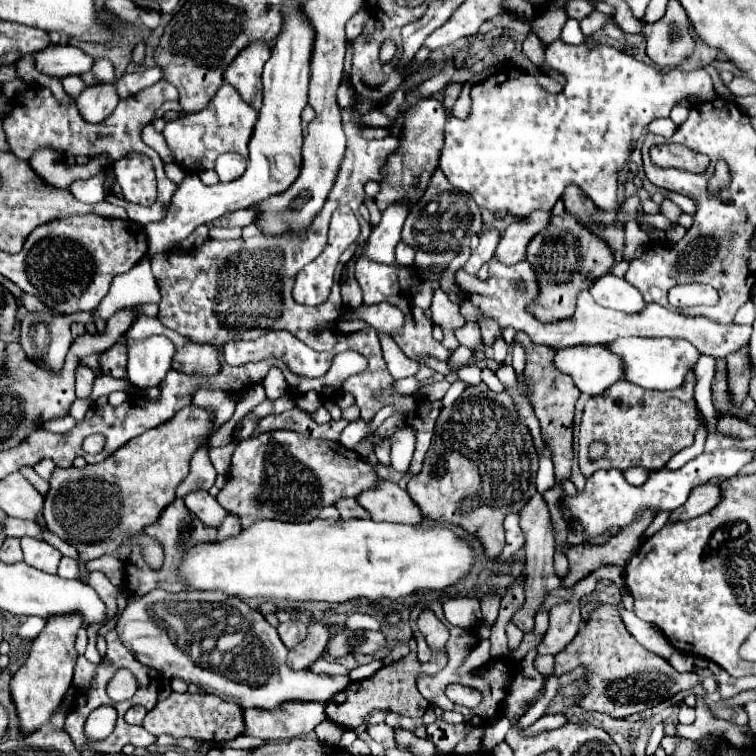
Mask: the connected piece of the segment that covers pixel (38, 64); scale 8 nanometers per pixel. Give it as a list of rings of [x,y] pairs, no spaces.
[[[55,45],[45,47],[33,55],[35,69],[43,75],[51,77],[67,77],[81,75],[93,65],[93,57],[83,53],[73,45]]]

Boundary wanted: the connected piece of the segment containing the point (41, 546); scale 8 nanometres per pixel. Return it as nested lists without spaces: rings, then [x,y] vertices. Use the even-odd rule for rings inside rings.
[[[21,537],[21,549],[25,553],[25,563],[45,573],[57,573],[61,553],[55,547],[37,537]]]

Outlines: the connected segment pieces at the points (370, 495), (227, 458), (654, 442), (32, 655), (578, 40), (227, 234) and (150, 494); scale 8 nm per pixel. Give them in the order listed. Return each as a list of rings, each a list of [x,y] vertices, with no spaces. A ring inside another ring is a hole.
[[[381,481],[377,489],[361,493],[357,501],[371,513],[373,521],[393,521],[411,525],[419,525],[423,521],[421,509],[413,503],[409,493],[399,489],[399,485],[391,481]]]
[[[235,441],[229,443],[229,445],[223,445],[223,447],[211,447],[209,449],[211,463],[213,463],[213,467],[217,469],[219,475],[227,475],[229,473],[233,451],[235,451]]]
[[[693,371],[687,373],[685,385],[673,391],[647,391],[621,379],[605,393],[591,397],[585,405],[579,435],[581,473],[591,477],[597,469],[625,471],[629,467],[659,471],[675,453],[693,445],[693,435],[697,429],[693,383]],[[593,441],[603,441],[607,445],[607,453],[597,461],[589,459],[589,445]]]
[[[65,613],[47,617],[45,629],[31,641],[29,655],[19,671],[11,679],[11,695],[21,719],[21,727],[25,733],[39,729],[41,725],[49,723],[49,717],[55,713],[61,697],[71,687],[73,667],[77,659],[77,651],[73,647],[77,631],[83,625],[81,613]]]
[[[567,19],[567,23],[565,23],[559,39],[565,41],[565,43],[569,43],[569,45],[581,45],[585,41],[585,37],[583,37],[583,33],[579,29],[579,23],[575,19]]]
[[[209,227],[209,237],[239,239],[241,237],[241,229],[239,227]]]
[[[189,405],[157,429],[129,441],[109,455],[103,463],[83,469],[55,469],[49,479],[49,491],[43,505],[47,529],[71,543],[79,553],[79,581],[87,583],[87,561],[111,555],[133,533],[153,525],[163,509],[173,503],[175,487],[189,473],[189,459],[211,431],[211,415],[205,409]]]

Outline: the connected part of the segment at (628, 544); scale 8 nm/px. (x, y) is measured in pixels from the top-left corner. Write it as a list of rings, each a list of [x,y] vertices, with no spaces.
[[[655,509],[641,511],[635,517],[633,523],[623,527],[615,537],[611,537],[603,545],[595,545],[595,543],[585,541],[585,543],[581,543],[577,547],[571,547],[569,549],[569,573],[563,577],[561,587],[565,587],[565,589],[573,587],[577,581],[585,579],[591,571],[595,571],[601,565],[625,567],[629,557],[639,547],[641,535],[651,525],[655,515],[657,515]]]

